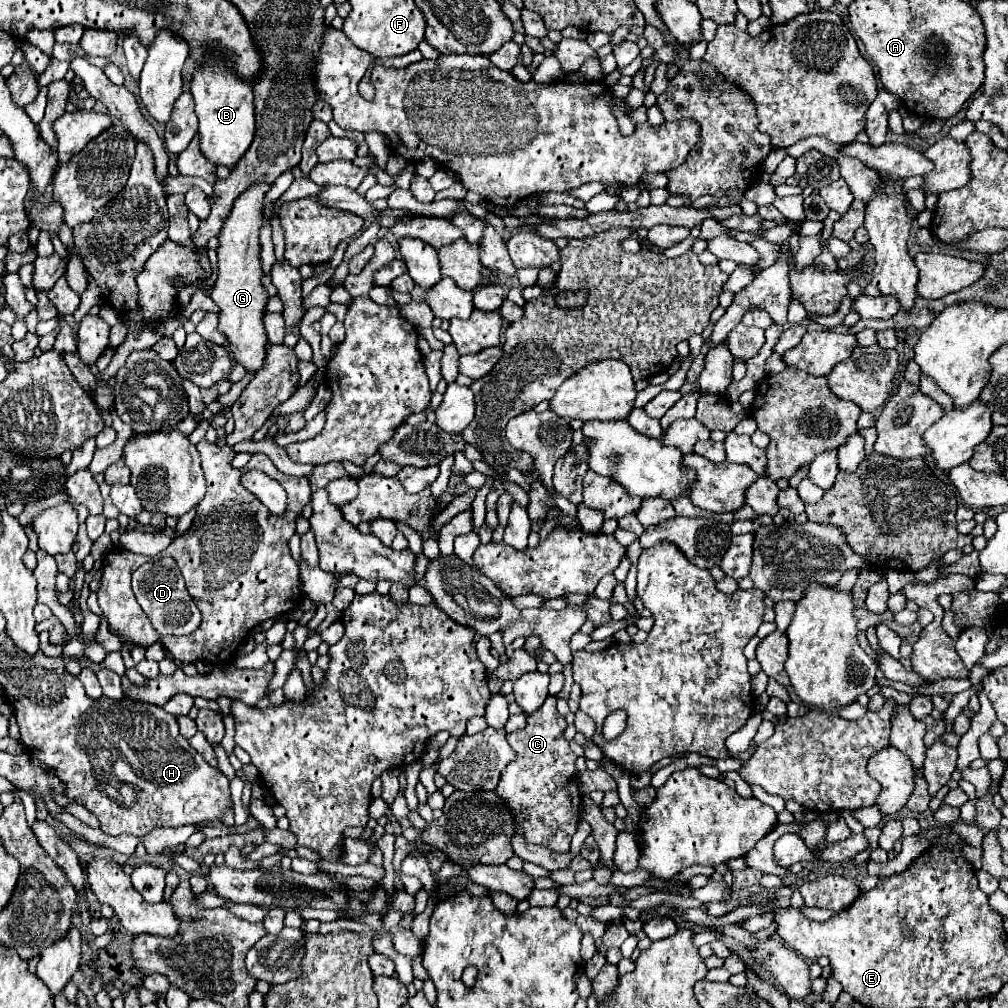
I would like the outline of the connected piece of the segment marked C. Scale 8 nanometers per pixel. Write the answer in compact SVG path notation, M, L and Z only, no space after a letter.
M547 697L545 703L535 711L527 715L527 725L519 731L513 731L507 735L509 745L515 749L517 757L503 769L501 779L497 783L497 793L511 805L511 811L515 811L515 823L523 837L531 843L545 845L551 851L567 853L571 849L571 839L577 831L579 823L579 807L581 807L581 793L575 779L575 755L569 749L569 741L563 737L563 731L567 727L565 719L557 713L557 697Z

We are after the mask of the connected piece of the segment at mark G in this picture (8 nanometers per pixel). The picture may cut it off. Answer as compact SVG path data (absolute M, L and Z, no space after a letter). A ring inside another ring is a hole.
M257 181L235 199L233 209L219 233L217 281L211 291L211 299L219 305L219 331L227 337L227 347L233 361L245 367L247 373L263 369L267 355L265 347L269 343L263 327L263 315L269 301L269 293L261 283L263 269L261 269L261 243L259 243L265 195L269 189L271 189L269 183Z

